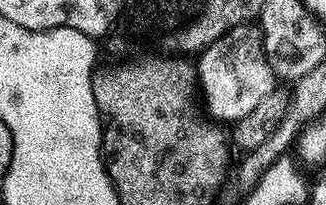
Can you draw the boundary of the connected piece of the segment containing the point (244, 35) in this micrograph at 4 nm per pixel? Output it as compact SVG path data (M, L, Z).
M244 21L203 48L197 59L197 81L205 96L206 108L208 105L216 120L238 121L253 113L253 108L277 87L275 70L271 68L271 60L263 48L262 30L254 22Z

